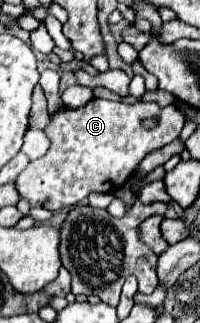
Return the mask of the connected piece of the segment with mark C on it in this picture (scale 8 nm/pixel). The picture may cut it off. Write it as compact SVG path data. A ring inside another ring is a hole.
M92 99L84 107L64 109L46 127L46 135L52 141L48 153L28 163L28 167L16 179L16 189L24 199L30 201L32 207L40 205L50 211L72 207L82 199L86 199L90 193L112 193L136 173L142 157L178 139L182 127L184 127L184 113L174 105L168 105L162 109L156 103L146 103L146 101L120 103L120 101L108 101L108 99ZM144 119L156 119L158 125L154 129L146 129L142 127Z

